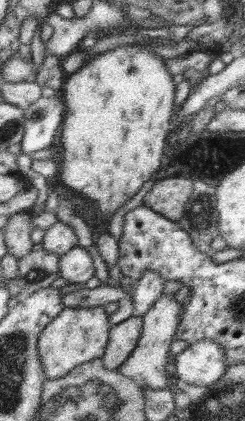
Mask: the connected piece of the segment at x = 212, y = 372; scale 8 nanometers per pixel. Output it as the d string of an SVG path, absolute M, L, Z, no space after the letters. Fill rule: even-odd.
M203 339L189 344L174 357L177 369L175 377L192 387L211 387L225 373L225 348L218 342Z

